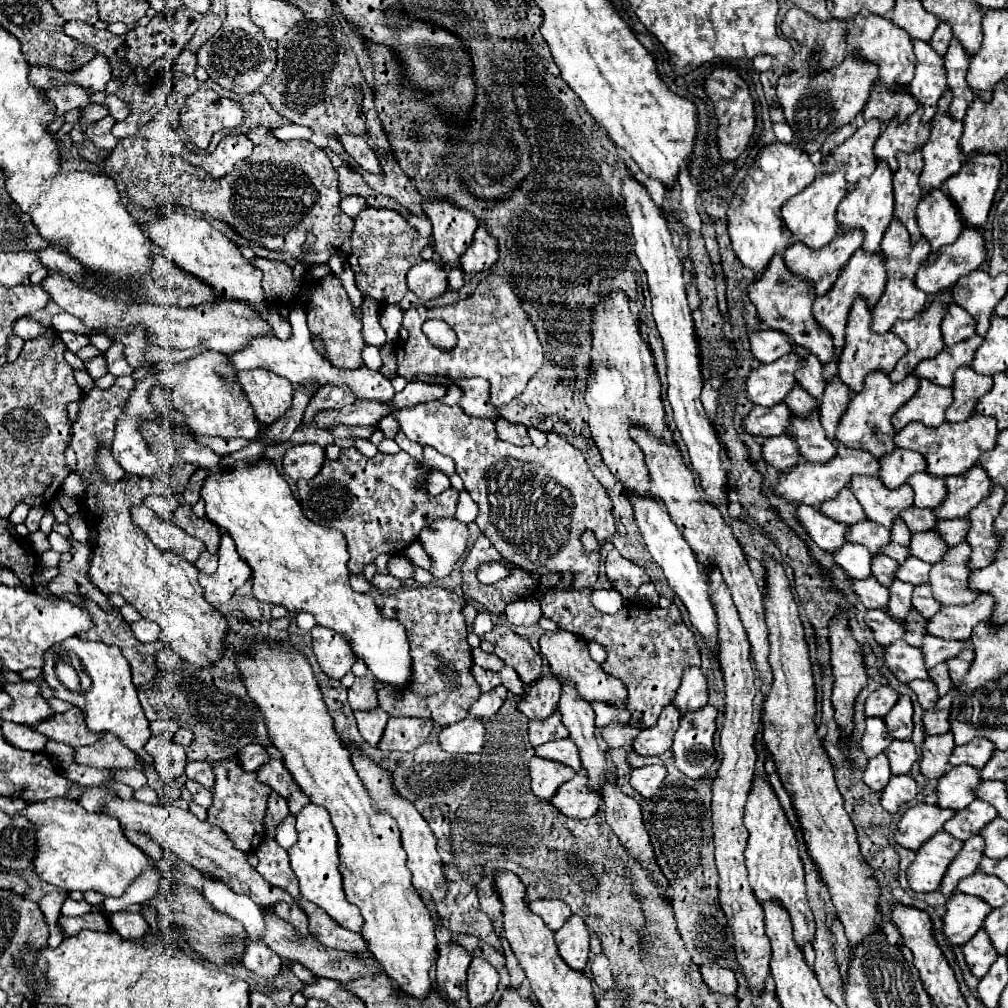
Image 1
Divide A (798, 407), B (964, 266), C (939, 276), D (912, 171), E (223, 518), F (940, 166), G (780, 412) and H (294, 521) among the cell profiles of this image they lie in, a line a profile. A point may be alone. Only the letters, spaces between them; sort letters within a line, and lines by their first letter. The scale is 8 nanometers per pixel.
A
B C
D
E H
F
G

